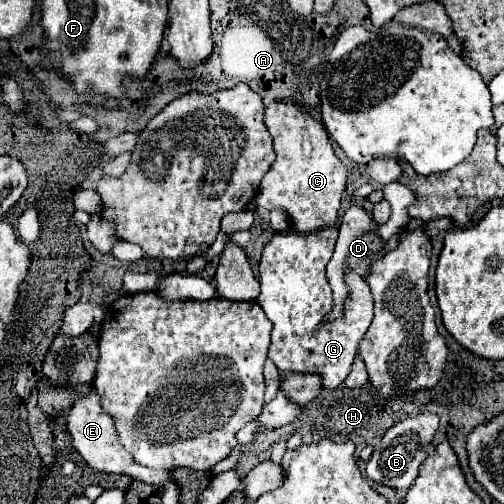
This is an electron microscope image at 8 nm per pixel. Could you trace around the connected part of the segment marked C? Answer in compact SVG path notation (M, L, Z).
M276 101L268 105L264 123L274 139L276 161L262 179L256 203L264 209L286 211L294 231L318 231L336 225L348 171L336 157L324 125L316 121L302 103L298 105L292 101Z

